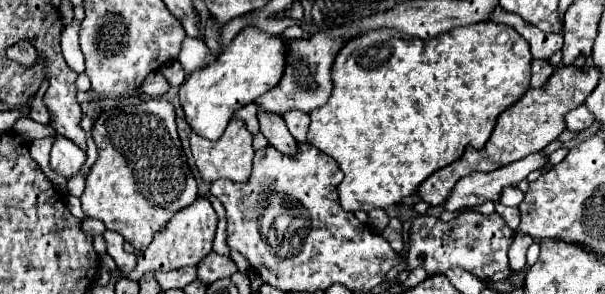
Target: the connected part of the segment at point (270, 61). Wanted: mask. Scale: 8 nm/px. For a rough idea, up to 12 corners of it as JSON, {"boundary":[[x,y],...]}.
{"boundary":[[253,26],[179,90],[185,120],[219,140],[283,76],[285,44]]}

